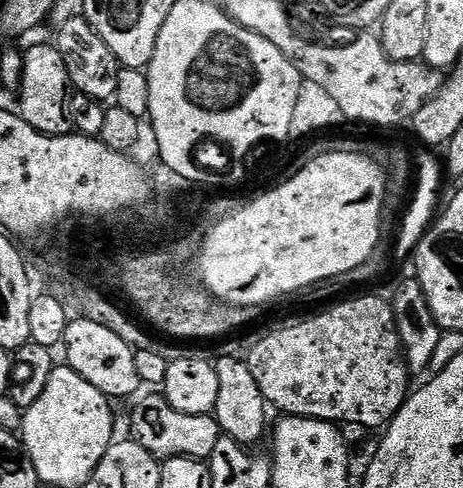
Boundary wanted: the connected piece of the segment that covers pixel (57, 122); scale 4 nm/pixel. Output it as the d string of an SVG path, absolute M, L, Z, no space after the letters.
M36 44L23 55L22 85L19 87L19 115L30 126L46 135L66 135L73 133L72 94L68 70L64 58L55 45Z

